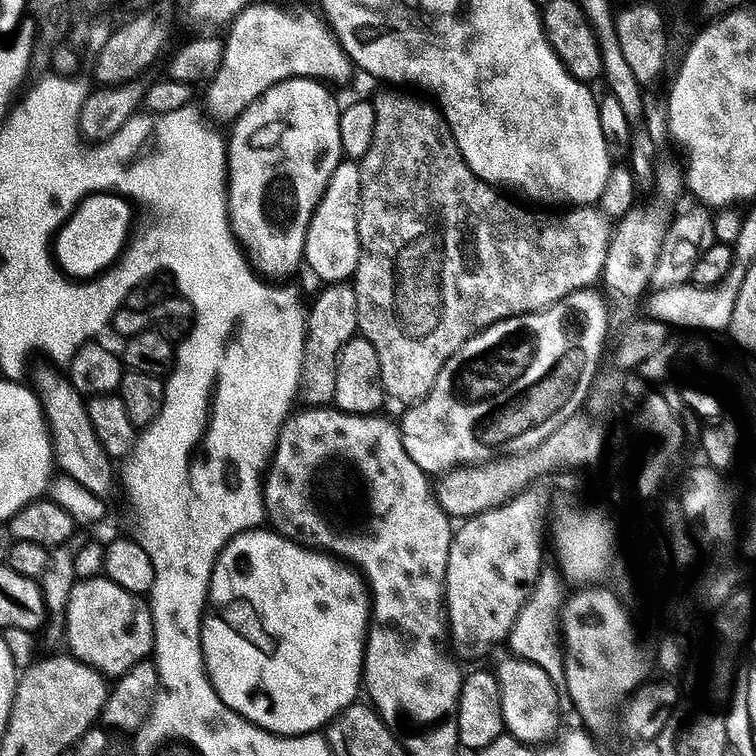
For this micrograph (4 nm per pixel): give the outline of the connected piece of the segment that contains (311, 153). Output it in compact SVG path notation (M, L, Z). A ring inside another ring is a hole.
M297 78L295 80L287 80L278 86L274 86L266 94L262 94L262 98L258 98L258 102L254 102L247 110L238 117L231 125L232 137L226 140L226 177L228 176L228 184L226 183L226 195L228 197L228 218L232 227L233 237L240 240L239 247L246 253L253 269L261 277L271 278L273 281L280 282L283 276L292 276L299 270L300 264L305 263L304 247L306 246L306 238L310 230L310 222L314 218L314 214L318 210L318 206L322 202L322 198L326 194L326 186L330 182L330 178L334 174L334 170L338 170L338 166L342 163L342 130L340 129L341 105L336 105L336 100L332 97L333 89L327 83L319 80L309 80L307 78Z

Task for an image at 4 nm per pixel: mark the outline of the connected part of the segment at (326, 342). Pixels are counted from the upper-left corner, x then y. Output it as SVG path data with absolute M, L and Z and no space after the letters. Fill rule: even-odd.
M349 283L333 284L325 287L324 292L317 298L313 308L309 309L305 325L305 341L303 354L303 370L300 379L300 398L305 401L307 407L329 407L335 403L334 393L337 385L338 358L341 350L345 348L357 335L357 294L356 289Z

